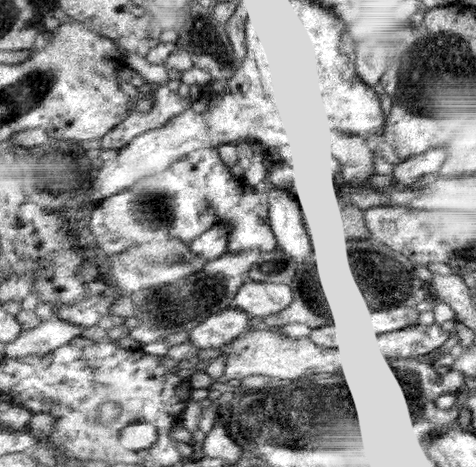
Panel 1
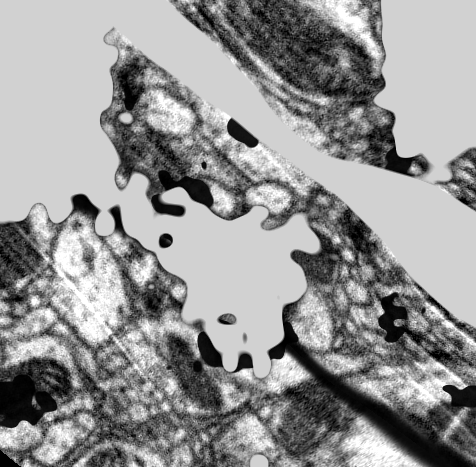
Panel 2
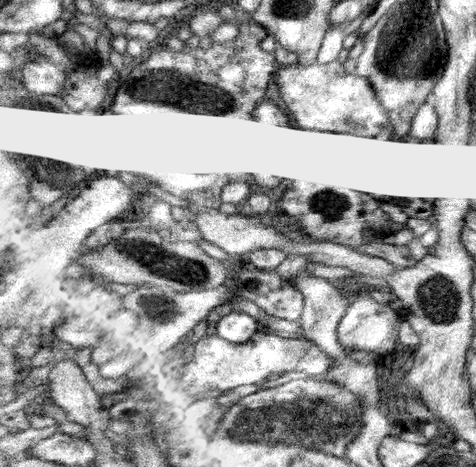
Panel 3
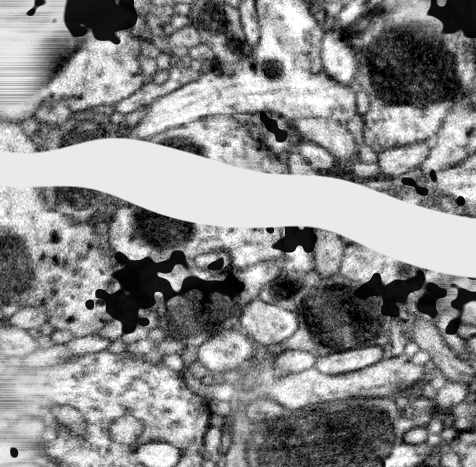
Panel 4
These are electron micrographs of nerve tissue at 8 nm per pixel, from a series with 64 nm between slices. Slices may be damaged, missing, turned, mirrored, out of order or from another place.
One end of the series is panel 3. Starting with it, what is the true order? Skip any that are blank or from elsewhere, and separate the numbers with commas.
3, 2, 1, 4

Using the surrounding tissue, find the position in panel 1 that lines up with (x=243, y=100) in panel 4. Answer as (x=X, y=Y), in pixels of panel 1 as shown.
(x=229, y=129)

